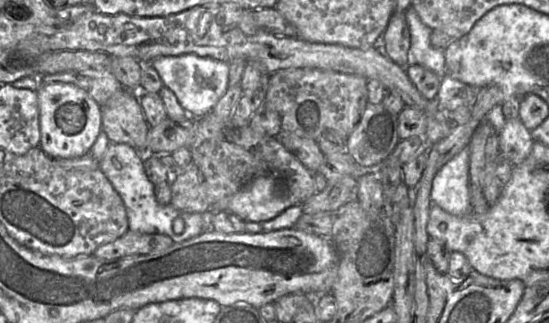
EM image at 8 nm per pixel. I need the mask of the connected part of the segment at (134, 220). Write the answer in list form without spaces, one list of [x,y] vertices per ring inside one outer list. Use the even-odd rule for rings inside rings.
[[[110,142],[102,159],[100,170],[111,182],[120,195],[127,212],[128,229],[144,234],[164,234],[169,236],[174,243],[180,243],[204,232],[202,213],[187,213],[174,208],[170,203],[161,205],[154,194],[154,184],[147,178],[143,154],[126,143]],[[180,218],[184,221],[184,229],[176,234],[173,230],[174,221]]]

